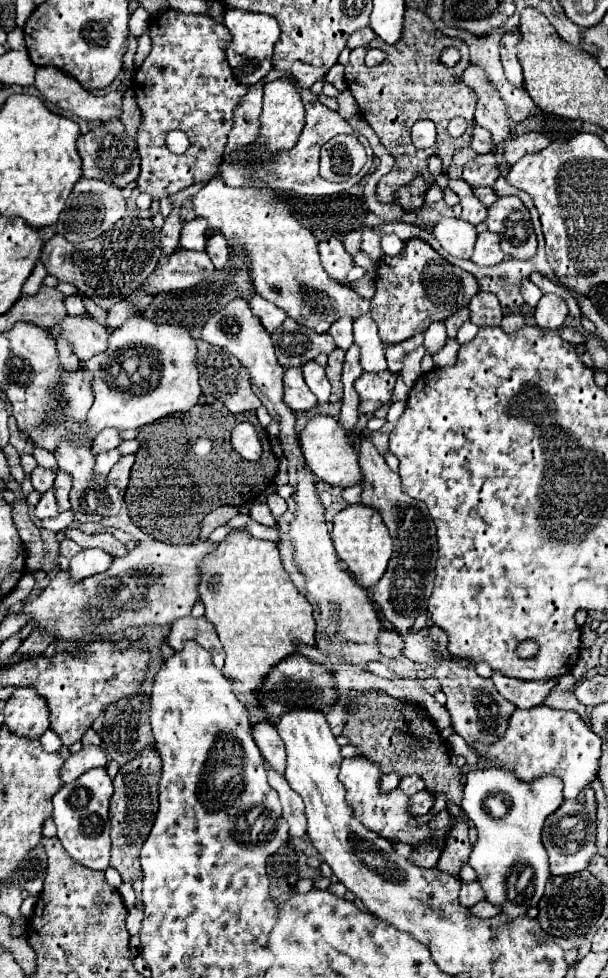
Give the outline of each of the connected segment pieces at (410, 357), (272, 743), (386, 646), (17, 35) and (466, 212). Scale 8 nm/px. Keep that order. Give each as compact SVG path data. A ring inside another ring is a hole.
M412 351L404 359L403 368L399 374L408 387L412 387L416 383L416 380L422 376L423 373L421 371L421 361L424 355L425 352L418 352L418 354L413 354Z
M262 720L252 726L252 734L254 734L254 740L256 740L264 760L270 762L272 768L278 768L278 772L284 772L286 752L284 752L284 742L280 740L280 736L276 732L276 726L268 720Z
M380 630L378 634L378 648L380 654L386 658L396 658L402 654L402 638L396 630Z
M19 28L7 33L7 42L13 50L26 49L23 31Z
M449 178L448 188L458 195L462 207L462 220L468 220L470 224L480 224L487 217L487 208L480 204L480 200L474 196L472 187L463 179Z

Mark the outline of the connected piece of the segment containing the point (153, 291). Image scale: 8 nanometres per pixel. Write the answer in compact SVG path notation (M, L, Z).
M180 248L164 264L156 266L156 270L144 280L142 290L150 296L156 296L160 292L194 288L212 272L214 266L206 252L190 252Z

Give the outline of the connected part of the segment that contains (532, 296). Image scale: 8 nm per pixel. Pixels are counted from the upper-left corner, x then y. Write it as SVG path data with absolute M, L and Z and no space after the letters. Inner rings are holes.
M524 280L522 282L522 296L524 296L524 302L534 308L538 304L538 300L542 298L542 292L530 280Z

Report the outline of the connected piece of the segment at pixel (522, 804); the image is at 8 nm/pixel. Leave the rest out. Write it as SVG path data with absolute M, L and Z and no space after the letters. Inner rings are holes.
M456 732L447 742L451 754L464 756L466 766L472 768L464 772L464 800L460 804L478 830L478 842L472 848L468 864L476 870L478 882L486 892L486 900L500 906L508 920L514 920L516 916L526 914L530 906L540 902L544 884L550 878L548 854L542 846L540 834L546 816L564 802L562 784L554 776L544 776L532 784L520 784L520 780L514 780L514 776L508 776L508 772L500 772L500 768L478 768L480 758ZM494 806L506 806L508 812L502 818L494 818L488 812L494 810Z

